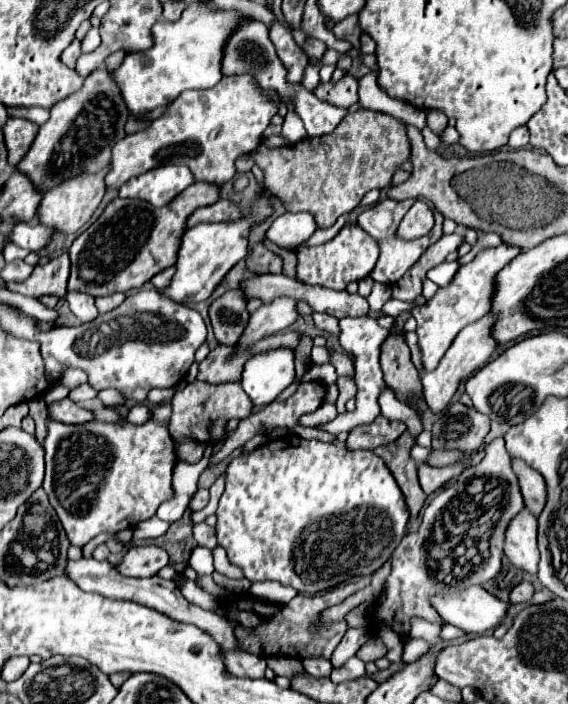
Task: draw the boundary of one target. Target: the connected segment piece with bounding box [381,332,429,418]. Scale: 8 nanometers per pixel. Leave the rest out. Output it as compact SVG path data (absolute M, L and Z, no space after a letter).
M389 334L381 348L381 368L385 384L397 394L397 398L409 404L419 418L427 412L427 402L421 398L423 386L419 382L419 370L411 362L411 350L403 340L403 334Z

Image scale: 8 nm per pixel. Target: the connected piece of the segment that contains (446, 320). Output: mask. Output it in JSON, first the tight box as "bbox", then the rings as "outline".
{"bbox":[413,244,521,374],"outline":[[[507,244],[479,252],[469,264],[459,268],[459,272],[455,274],[455,278],[451,280],[449,286],[439,288],[435,298],[431,298],[429,302],[425,302],[423,306],[417,306],[413,310],[413,318],[417,320],[417,336],[419,336],[417,344],[421,348],[423,374],[435,370],[441,356],[447,352],[447,348],[453,344],[455,336],[465,326],[469,326],[471,322],[477,322],[479,318],[483,318],[489,312],[491,296],[493,296],[493,278],[519,252],[521,252],[519,248],[507,246]]]}

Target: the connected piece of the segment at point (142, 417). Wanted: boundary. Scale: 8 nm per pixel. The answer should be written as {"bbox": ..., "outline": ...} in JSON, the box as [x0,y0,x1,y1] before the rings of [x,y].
{"bbox":[127,404,149,424],"outline":[[[135,404],[129,408],[129,414],[127,414],[127,420],[131,424],[143,424],[149,416],[149,406],[147,404]]]}

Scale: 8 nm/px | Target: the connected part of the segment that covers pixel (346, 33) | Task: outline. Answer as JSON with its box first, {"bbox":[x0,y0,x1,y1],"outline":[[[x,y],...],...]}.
{"bbox":[333,14,361,46],"outline":[[[357,14],[355,16],[347,16],[343,22],[335,24],[333,34],[335,34],[337,40],[347,40],[353,46],[357,46],[359,44],[359,34],[361,34],[359,24],[357,24]]]}

